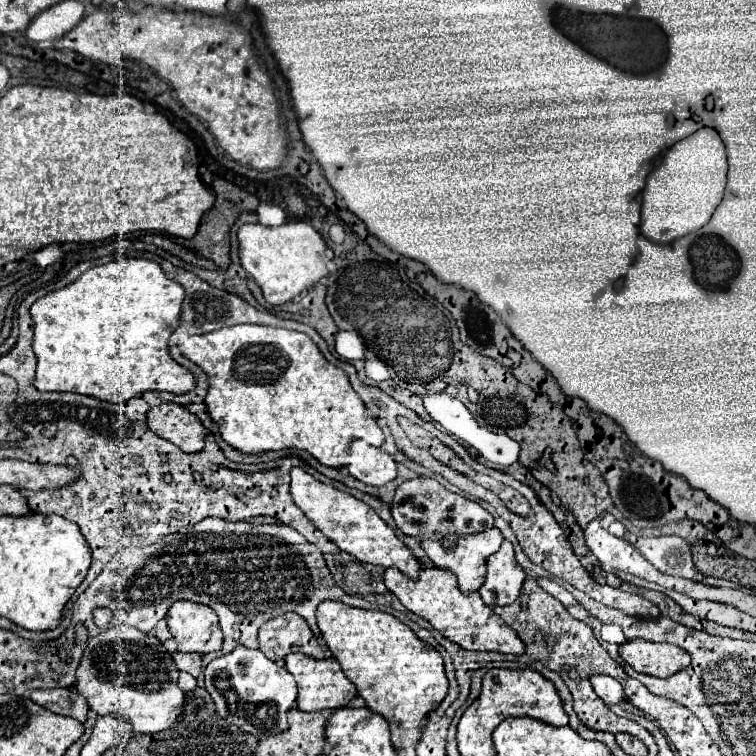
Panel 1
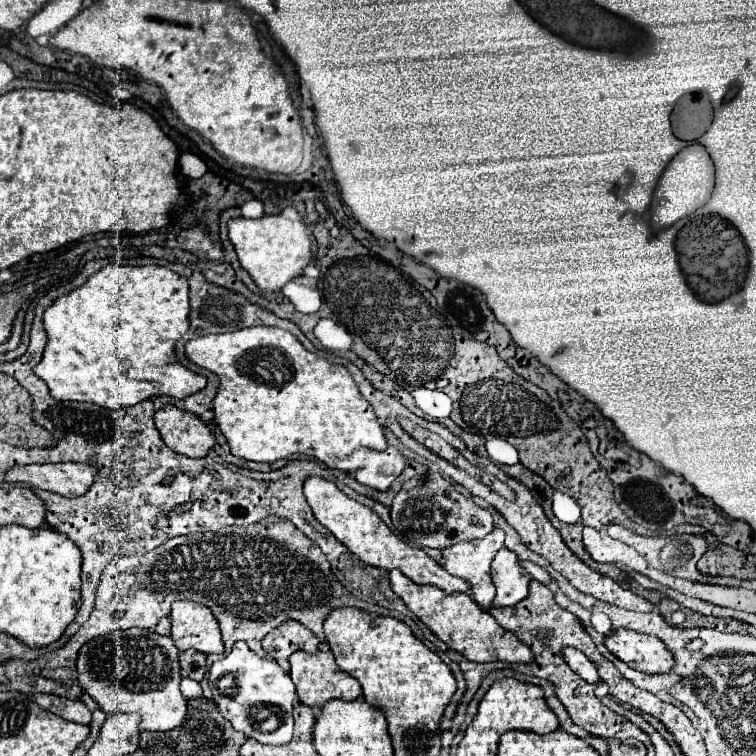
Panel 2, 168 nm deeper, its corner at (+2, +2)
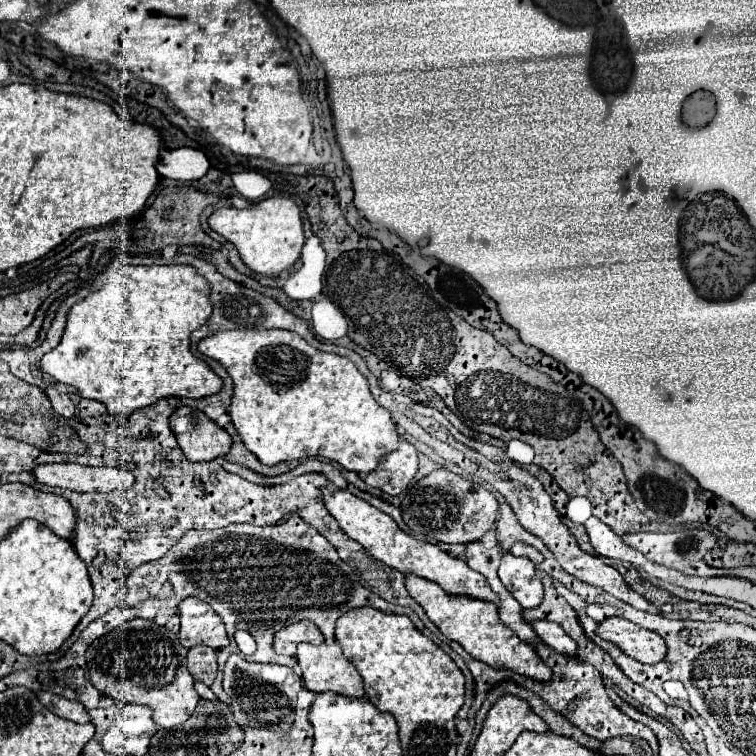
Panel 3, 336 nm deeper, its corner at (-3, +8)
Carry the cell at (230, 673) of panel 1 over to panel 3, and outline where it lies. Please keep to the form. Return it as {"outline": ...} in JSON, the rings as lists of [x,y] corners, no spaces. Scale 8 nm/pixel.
{"outline":[[[233,653],[223,667],[223,689],[231,697],[231,711],[241,727],[289,733],[295,717],[297,693],[301,687],[301,677],[295,675],[289,667],[275,663],[251,663],[237,653]]]}

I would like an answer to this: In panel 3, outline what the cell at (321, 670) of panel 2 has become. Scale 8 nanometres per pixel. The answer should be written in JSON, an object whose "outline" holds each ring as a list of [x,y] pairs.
{"outline":[[[301,643],[297,647],[297,661],[301,665],[301,679],[303,679],[303,685],[313,691],[313,693],[327,693],[327,691],[335,691],[339,695],[345,695],[345,697],[363,697],[365,691],[363,691],[363,679],[359,677],[359,671],[355,669],[353,663],[349,663],[345,657],[343,657],[343,651],[337,643],[333,645],[311,645],[311,643]]]}

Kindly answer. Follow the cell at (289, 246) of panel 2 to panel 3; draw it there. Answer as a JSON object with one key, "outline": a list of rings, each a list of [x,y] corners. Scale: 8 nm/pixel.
{"outline":[[[269,197],[247,209],[217,209],[209,217],[209,227],[231,241],[243,263],[263,277],[279,277],[283,271],[291,269],[305,245],[301,209],[287,197]]]}

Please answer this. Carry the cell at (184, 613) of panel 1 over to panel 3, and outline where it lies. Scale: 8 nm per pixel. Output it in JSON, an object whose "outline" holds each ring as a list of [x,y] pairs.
{"outline":[[[187,597],[179,603],[181,631],[179,641],[183,647],[191,649],[195,645],[209,645],[221,649],[229,645],[229,635],[221,617],[199,597]]]}

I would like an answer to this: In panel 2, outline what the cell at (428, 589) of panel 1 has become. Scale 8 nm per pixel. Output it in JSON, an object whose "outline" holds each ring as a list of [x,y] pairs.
{"outline":[[[398,569],[390,571],[390,585],[394,593],[406,603],[406,607],[452,651],[464,655],[468,661],[488,663],[488,661],[506,661],[506,663],[530,663],[534,661],[532,651],[516,639],[514,633],[502,629],[496,619],[480,609],[474,599],[466,593],[444,595],[442,589],[430,585],[414,585],[404,573]]]}

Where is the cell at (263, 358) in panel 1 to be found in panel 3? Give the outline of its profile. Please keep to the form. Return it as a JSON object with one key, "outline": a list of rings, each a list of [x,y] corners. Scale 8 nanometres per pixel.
{"outline":[[[285,329],[219,331],[201,339],[197,349],[203,355],[219,361],[233,379],[235,387],[229,417],[245,447],[263,465],[307,457],[325,457],[337,461],[349,471],[369,473],[377,469],[379,457],[397,449],[399,435],[395,423],[391,421],[391,413],[373,399],[367,379],[347,357],[319,351],[297,333]]]}

